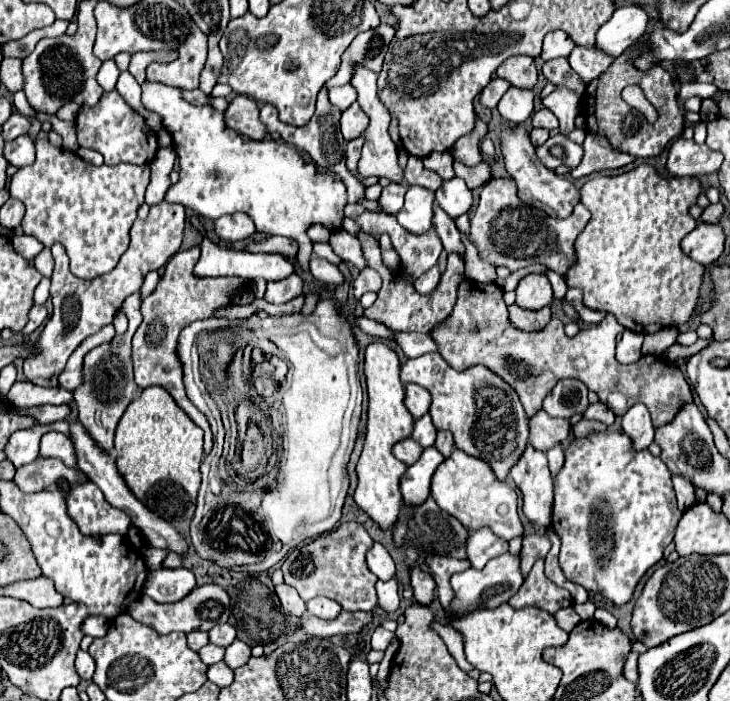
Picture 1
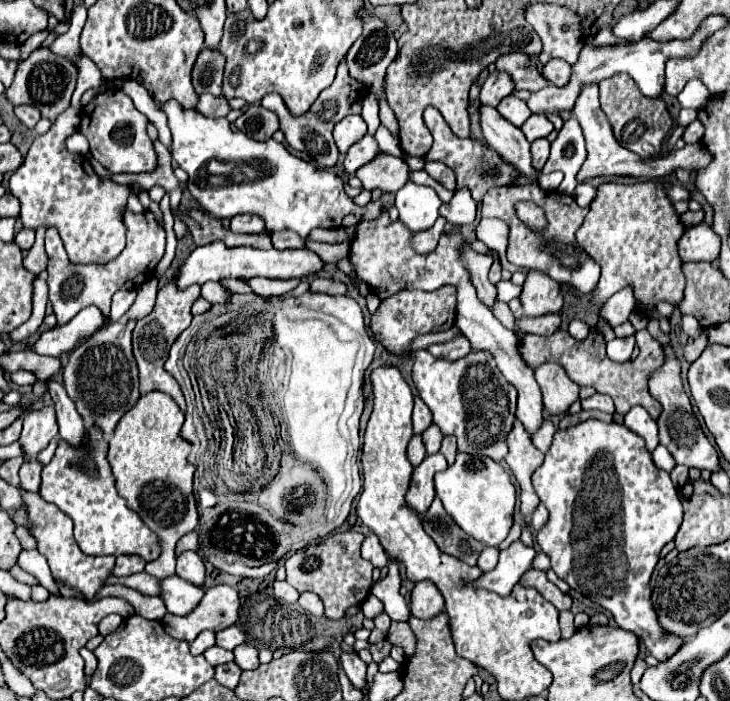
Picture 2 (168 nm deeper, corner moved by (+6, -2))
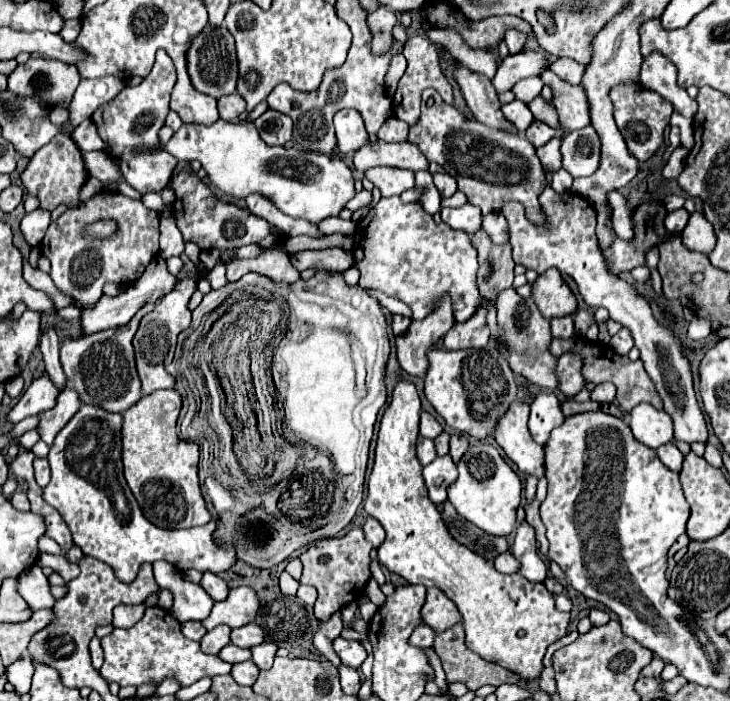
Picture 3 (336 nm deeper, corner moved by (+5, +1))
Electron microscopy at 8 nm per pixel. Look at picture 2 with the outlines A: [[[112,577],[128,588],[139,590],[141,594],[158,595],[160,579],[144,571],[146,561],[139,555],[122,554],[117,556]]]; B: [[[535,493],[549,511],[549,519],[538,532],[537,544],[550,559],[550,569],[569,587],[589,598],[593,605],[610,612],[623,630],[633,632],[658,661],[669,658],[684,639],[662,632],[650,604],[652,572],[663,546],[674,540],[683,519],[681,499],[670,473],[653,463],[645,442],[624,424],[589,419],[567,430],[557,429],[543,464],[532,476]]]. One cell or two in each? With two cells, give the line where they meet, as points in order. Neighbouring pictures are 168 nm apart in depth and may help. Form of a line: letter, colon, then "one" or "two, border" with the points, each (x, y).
A: two, border (143, 571), (129, 574), (115, 578)
B: one

